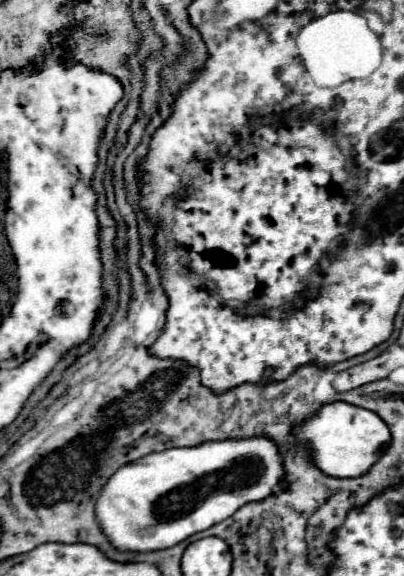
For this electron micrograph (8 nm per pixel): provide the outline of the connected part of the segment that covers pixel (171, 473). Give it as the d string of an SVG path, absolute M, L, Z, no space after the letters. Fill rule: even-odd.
M266 436L204 442L144 456L112 474L96 502L96 518L120 550L150 552L176 546L188 536L230 518L244 504L282 494L288 486L284 458Z

